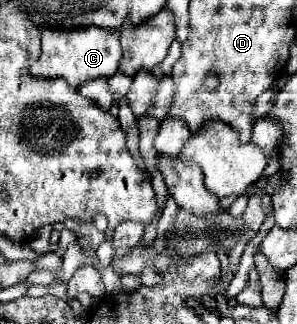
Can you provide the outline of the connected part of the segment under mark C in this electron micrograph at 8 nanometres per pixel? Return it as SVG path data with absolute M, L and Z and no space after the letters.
M101 27L87 29L41 29L43 33L43 53L31 65L31 75L35 79L65 79L73 89L79 89L91 79L107 79L111 73L117 73L121 59L119 31L107 31Z

